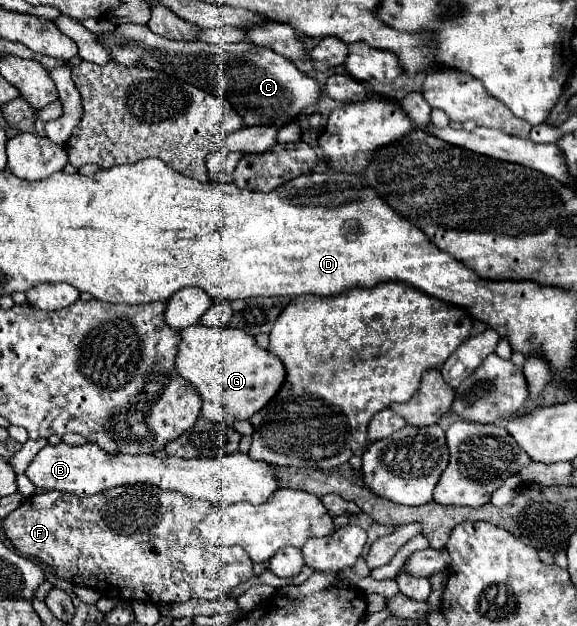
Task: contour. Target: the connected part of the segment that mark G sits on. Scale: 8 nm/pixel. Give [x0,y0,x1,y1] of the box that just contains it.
[177,323,285,425]

